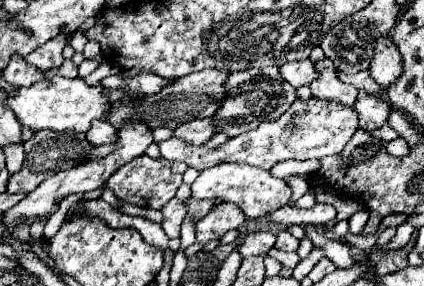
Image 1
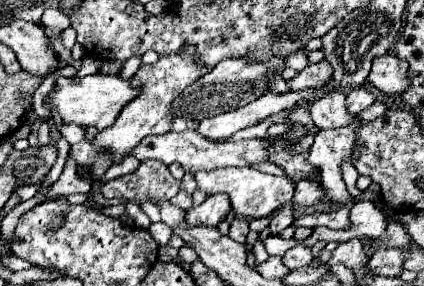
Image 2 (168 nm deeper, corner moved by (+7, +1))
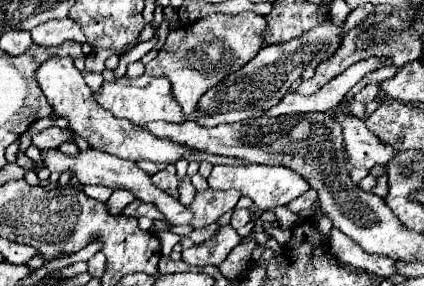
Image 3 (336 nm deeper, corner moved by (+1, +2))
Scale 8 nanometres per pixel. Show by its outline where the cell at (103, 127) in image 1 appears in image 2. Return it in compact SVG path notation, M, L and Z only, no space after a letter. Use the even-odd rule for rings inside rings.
M62 124L60 126L60 136L72 146L72 144L84 140L84 128L76 126L76 124Z

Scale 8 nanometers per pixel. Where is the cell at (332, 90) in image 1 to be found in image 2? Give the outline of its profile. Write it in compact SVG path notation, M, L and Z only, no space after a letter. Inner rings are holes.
M332 90L326 96L314 100L308 108L310 108L310 118L314 126L320 130L348 126L354 120L344 106L344 94L338 90Z

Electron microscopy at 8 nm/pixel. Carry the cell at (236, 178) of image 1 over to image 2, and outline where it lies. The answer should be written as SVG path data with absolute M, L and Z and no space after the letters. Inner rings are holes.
M254 168L202 170L202 172L196 172L196 182L198 182L198 188L208 196L218 194L218 192L228 194L230 202L232 202L232 210L236 212L236 216L240 216L244 220L270 216L276 208L280 208L282 204L288 204L292 200L294 188L296 188L296 184L286 176L270 176L270 174L262 174Z

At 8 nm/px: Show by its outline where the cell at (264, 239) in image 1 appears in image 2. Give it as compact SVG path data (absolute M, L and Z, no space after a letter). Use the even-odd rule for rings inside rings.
M236 218L236 220L230 224L230 232L228 232L228 236L230 236L232 240L244 244L244 242L246 242L246 234L248 234L248 230L250 230L250 228L248 228L248 222L242 220L242 218Z

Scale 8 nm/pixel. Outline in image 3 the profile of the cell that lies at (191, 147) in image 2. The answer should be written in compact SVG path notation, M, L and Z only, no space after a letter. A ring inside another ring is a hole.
M52 55L48 57L38 69L36 69L36 81L40 83L42 93L46 95L50 107L54 109L54 115L60 115L68 119L68 127L78 133L82 139L90 143L92 149L106 151L110 155L128 159L128 161L154 161L154 163L176 163L178 159L198 153L198 149L190 149L182 143L176 143L172 139L160 139L152 135L146 129L140 129L136 125L130 125L128 121L122 121L114 117L112 113L102 111L102 107L90 97L90 87L86 85L82 73L74 67L72 57L60 57Z

